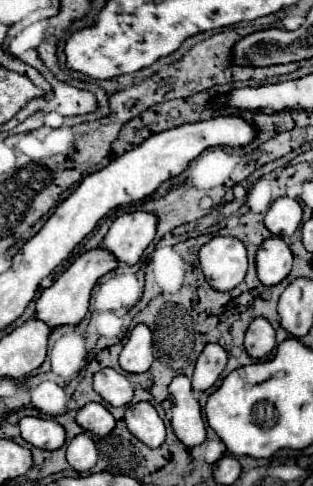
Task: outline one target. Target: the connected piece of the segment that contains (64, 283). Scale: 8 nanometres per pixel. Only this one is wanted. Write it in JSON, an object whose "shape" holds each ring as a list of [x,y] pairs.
{"shape":[[[95,247],[87,253],[83,253],[79,259],[75,259],[75,263],[49,287],[41,293],[41,297],[37,299],[37,311],[35,315],[45,321],[49,327],[59,327],[59,325],[73,325],[79,323],[87,311],[89,311],[89,297],[91,297],[91,289],[97,283],[99,277],[103,277],[105,273],[113,271],[119,265],[117,257],[103,249],[103,247]]]}

